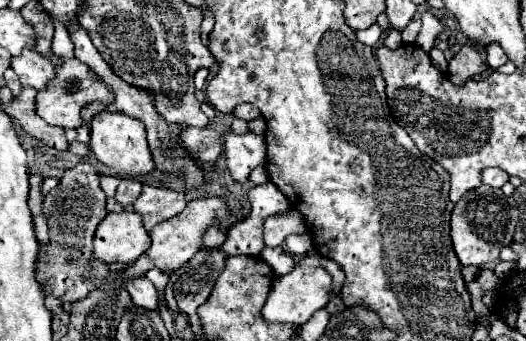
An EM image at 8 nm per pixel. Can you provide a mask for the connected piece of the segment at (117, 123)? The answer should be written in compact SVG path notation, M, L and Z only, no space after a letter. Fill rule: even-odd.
M100 112L90 122L90 150L98 162L112 168L120 178L138 178L154 170L154 160L146 142L146 132L140 120L120 112Z

